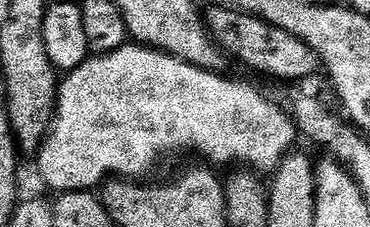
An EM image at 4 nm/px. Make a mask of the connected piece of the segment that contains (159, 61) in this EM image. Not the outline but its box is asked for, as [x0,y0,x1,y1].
[38,45,298,193]

